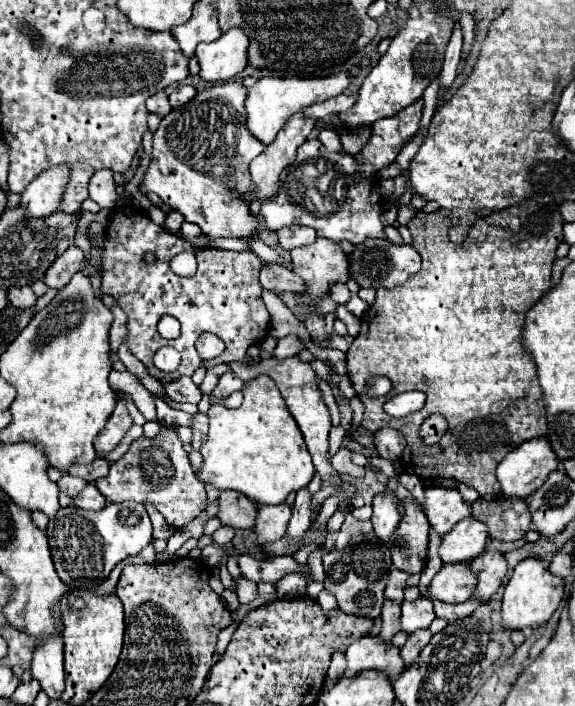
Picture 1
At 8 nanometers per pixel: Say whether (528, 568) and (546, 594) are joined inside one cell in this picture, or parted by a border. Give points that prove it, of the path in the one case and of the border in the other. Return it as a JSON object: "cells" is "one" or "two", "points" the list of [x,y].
{"cells":"one","points":[[532,582]]}

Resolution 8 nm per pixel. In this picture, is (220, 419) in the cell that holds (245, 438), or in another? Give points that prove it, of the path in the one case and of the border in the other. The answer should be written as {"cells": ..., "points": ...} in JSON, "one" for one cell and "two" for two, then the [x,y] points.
{"cells":"one","points":[[235,425]]}

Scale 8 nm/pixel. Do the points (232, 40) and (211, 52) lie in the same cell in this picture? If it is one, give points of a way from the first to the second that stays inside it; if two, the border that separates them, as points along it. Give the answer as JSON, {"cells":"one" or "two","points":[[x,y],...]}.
{"cells":"one","points":[[221,47]]}

